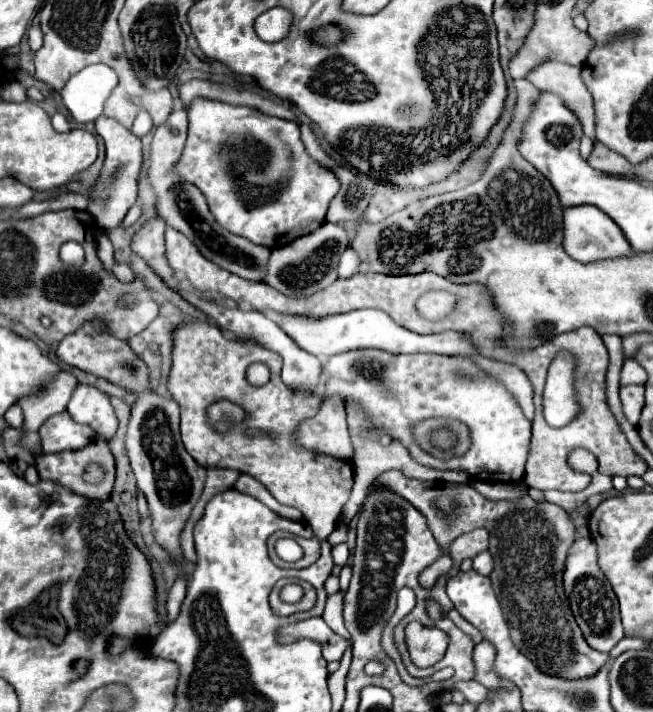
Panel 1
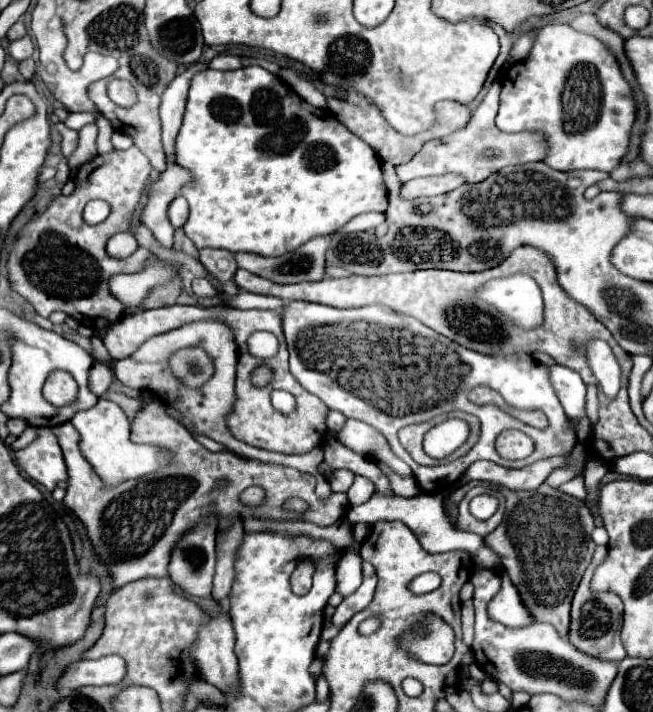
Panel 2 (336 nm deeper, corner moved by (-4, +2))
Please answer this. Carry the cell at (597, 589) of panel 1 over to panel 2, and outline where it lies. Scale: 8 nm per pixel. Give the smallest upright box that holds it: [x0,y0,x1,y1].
[568,546,626,662]

